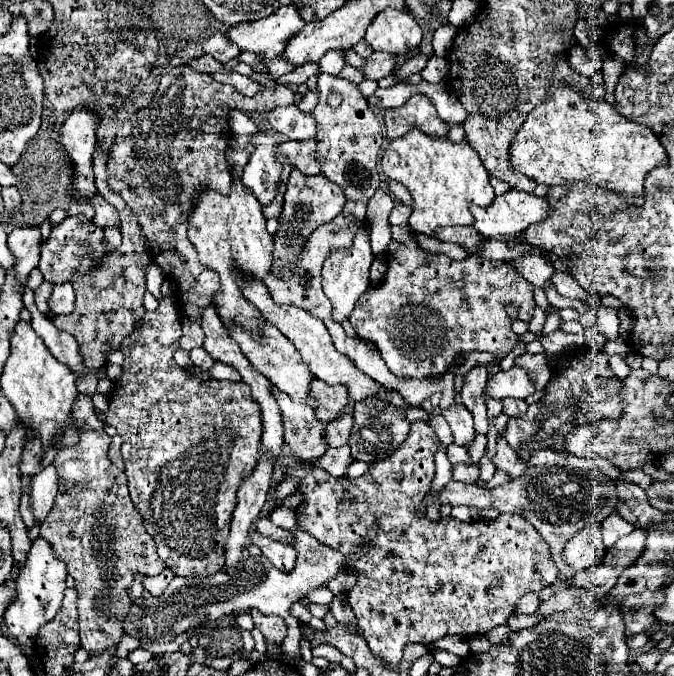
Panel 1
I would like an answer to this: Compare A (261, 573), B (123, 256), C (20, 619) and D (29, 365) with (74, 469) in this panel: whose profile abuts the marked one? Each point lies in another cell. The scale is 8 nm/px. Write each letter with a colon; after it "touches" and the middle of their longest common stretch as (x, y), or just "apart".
A: touches (127, 618)
B: touches (85, 392)
C: touches (54, 552)
D: touches (72, 424)

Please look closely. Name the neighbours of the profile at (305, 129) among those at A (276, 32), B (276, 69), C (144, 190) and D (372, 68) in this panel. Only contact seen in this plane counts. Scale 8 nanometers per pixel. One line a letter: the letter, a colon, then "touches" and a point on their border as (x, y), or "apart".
A: apart
B: apart
C: touches (282, 106)
D: apart

